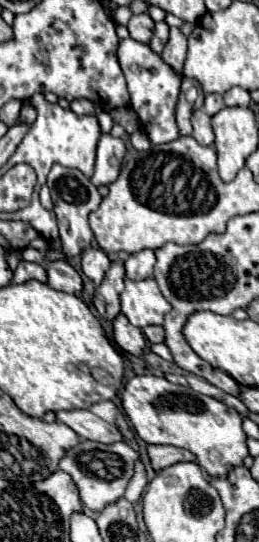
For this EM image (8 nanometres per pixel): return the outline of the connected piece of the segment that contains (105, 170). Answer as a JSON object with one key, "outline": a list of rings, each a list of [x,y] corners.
{"outline":[[[103,133],[97,145],[97,163],[95,173],[91,177],[93,185],[109,185],[117,179],[119,167],[125,155],[125,143],[119,137],[113,137],[111,133]]]}

